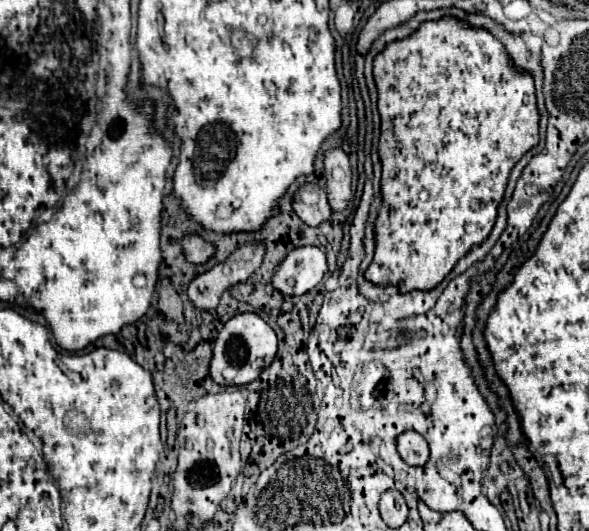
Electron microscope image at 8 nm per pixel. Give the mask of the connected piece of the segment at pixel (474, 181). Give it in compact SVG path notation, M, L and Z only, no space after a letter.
M444 16L438 22L424 22L412 36L388 44L376 58L374 58L374 80L378 88L378 112L382 116L382 134L378 144L378 154L382 160L382 206L376 218L376 252L374 262L366 270L366 278L374 284L398 284L400 292L410 290L432 290L438 286L444 276L454 268L454 264L468 254L474 244L482 244L494 222L496 222L496 208L504 196L506 182L510 176L512 166L532 148L538 144L538 110L536 110L536 94L534 94L534 80L530 74L518 72L510 66L504 46L484 28L470 28L464 22L454 20L452 16Z

